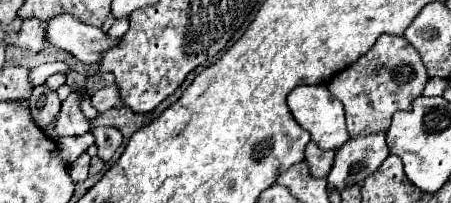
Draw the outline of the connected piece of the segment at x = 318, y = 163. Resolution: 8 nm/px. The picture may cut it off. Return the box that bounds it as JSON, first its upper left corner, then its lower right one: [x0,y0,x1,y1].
[304,141,336,177]

